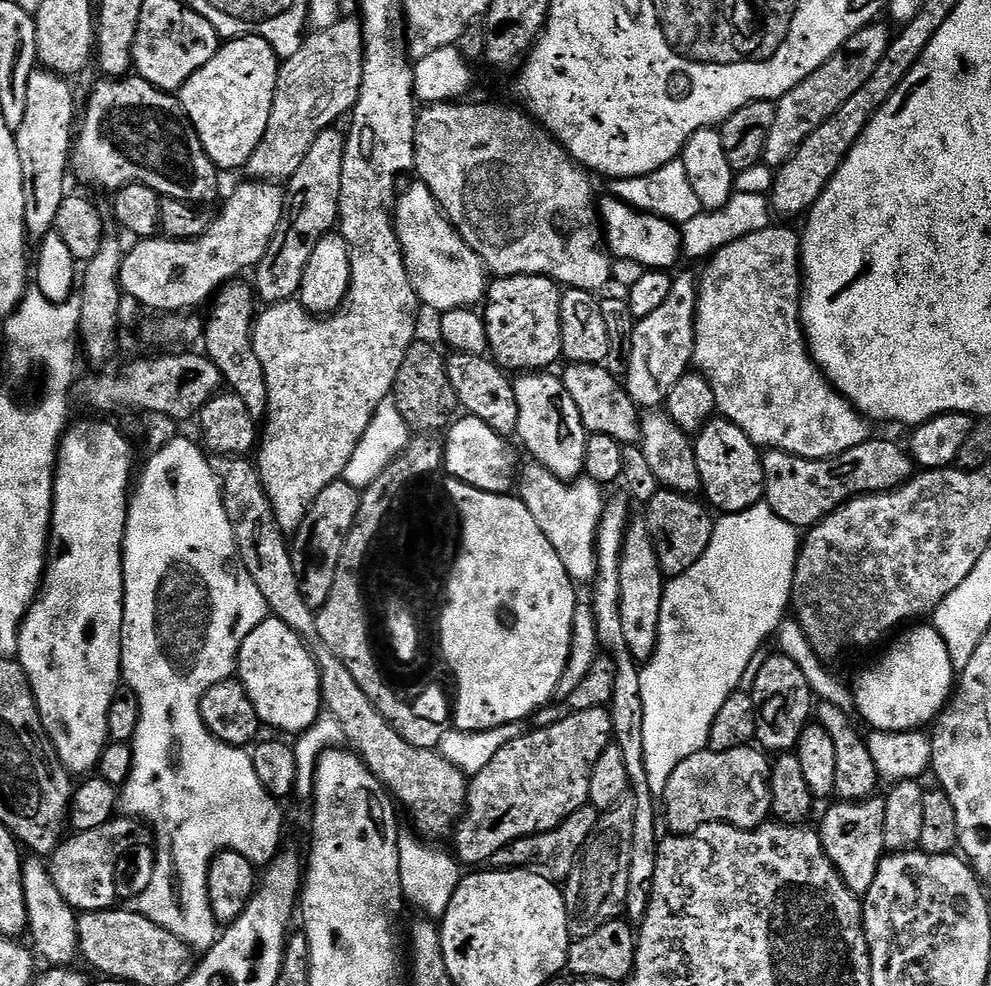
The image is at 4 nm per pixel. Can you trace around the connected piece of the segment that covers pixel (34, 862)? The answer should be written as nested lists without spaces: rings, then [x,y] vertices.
[[[25,859],[24,889],[26,890],[28,929],[35,951],[41,957],[44,955],[49,960],[47,962],[49,965],[58,968],[75,965],[76,959],[79,961],[82,956],[82,937],[78,913],[75,908],[68,905],[66,898],[58,890],[58,886],[52,880],[49,865],[43,859]]]

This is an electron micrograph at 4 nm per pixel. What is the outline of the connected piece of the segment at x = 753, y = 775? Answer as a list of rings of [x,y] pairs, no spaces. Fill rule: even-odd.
[[[756,746],[735,748],[729,752],[705,750],[696,752],[678,764],[662,793],[668,824],[673,833],[695,832],[701,824],[733,824],[735,828],[759,828],[769,819],[772,810],[772,785],[767,771],[760,769],[761,749]]]

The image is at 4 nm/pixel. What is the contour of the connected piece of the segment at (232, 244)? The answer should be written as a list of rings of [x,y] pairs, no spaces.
[[[251,178],[245,179],[245,184],[240,184],[232,192],[232,197],[224,204],[224,209],[220,212],[220,217],[217,215],[213,219],[212,225],[206,230],[206,234],[202,234],[196,240],[170,240],[167,238],[140,238],[135,241],[136,245],[131,249],[130,247],[124,253],[124,261],[120,267],[120,290],[124,293],[129,301],[137,300],[140,304],[145,304],[148,308],[153,308],[157,314],[184,314],[189,310],[196,310],[199,304],[207,305],[209,301],[215,297],[216,293],[224,287],[225,284],[231,284],[240,276],[244,271],[255,269],[262,262],[262,258],[266,254],[266,250],[270,246],[270,242],[275,238],[276,232],[280,229],[280,223],[284,221],[284,214],[286,211],[286,192],[284,192],[279,183],[269,182],[266,180],[254,180]]]

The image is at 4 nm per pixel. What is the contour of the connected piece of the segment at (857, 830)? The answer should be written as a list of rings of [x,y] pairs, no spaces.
[[[865,798],[862,800],[844,800],[836,802],[832,809],[824,816],[824,821],[818,824],[820,841],[824,843],[824,849],[840,871],[848,889],[857,894],[866,894],[874,886],[874,878],[880,869],[880,862],[886,855],[884,846],[884,809],[885,801],[877,798]]]

